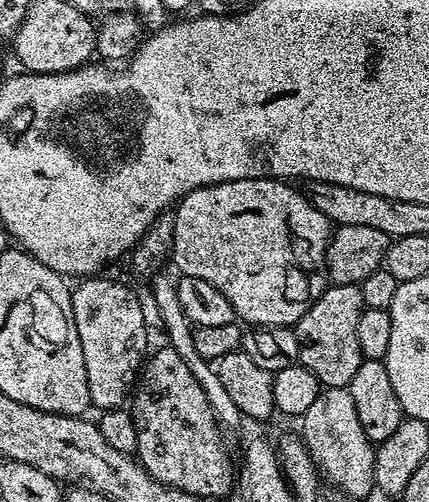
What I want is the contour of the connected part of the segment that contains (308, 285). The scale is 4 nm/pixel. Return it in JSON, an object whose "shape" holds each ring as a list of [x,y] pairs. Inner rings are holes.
{"shape":[[[248,178],[247,180],[231,180],[230,182],[220,182],[210,186],[200,186],[180,199],[175,206],[175,236],[173,237],[173,249],[171,251],[171,262],[181,269],[180,273],[186,278],[198,278],[207,280],[214,288],[219,288],[223,296],[227,296],[227,301],[231,303],[234,315],[242,323],[249,326],[288,326],[296,327],[298,320],[311,308],[311,304],[325,291],[327,285],[327,275],[325,272],[325,253],[329,247],[329,235],[331,233],[331,223],[319,208],[315,208],[295,187],[285,180],[275,178]]]}

